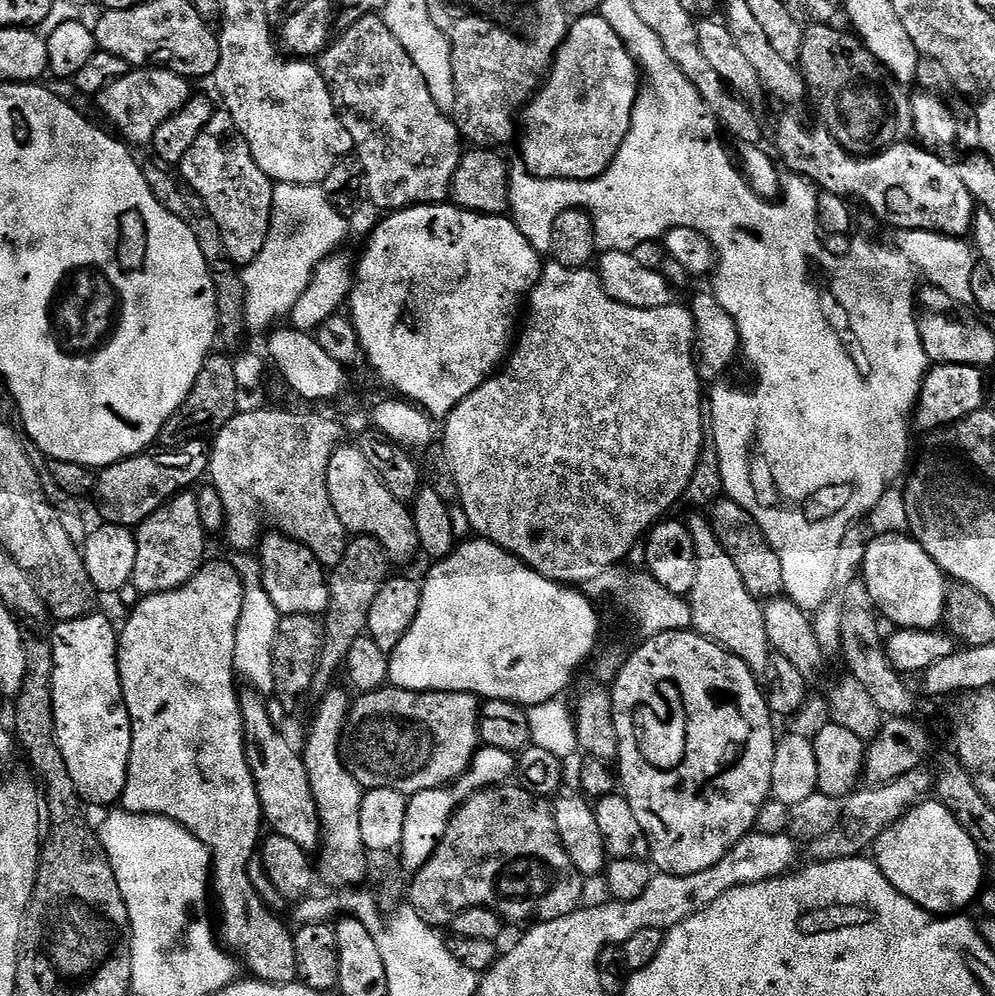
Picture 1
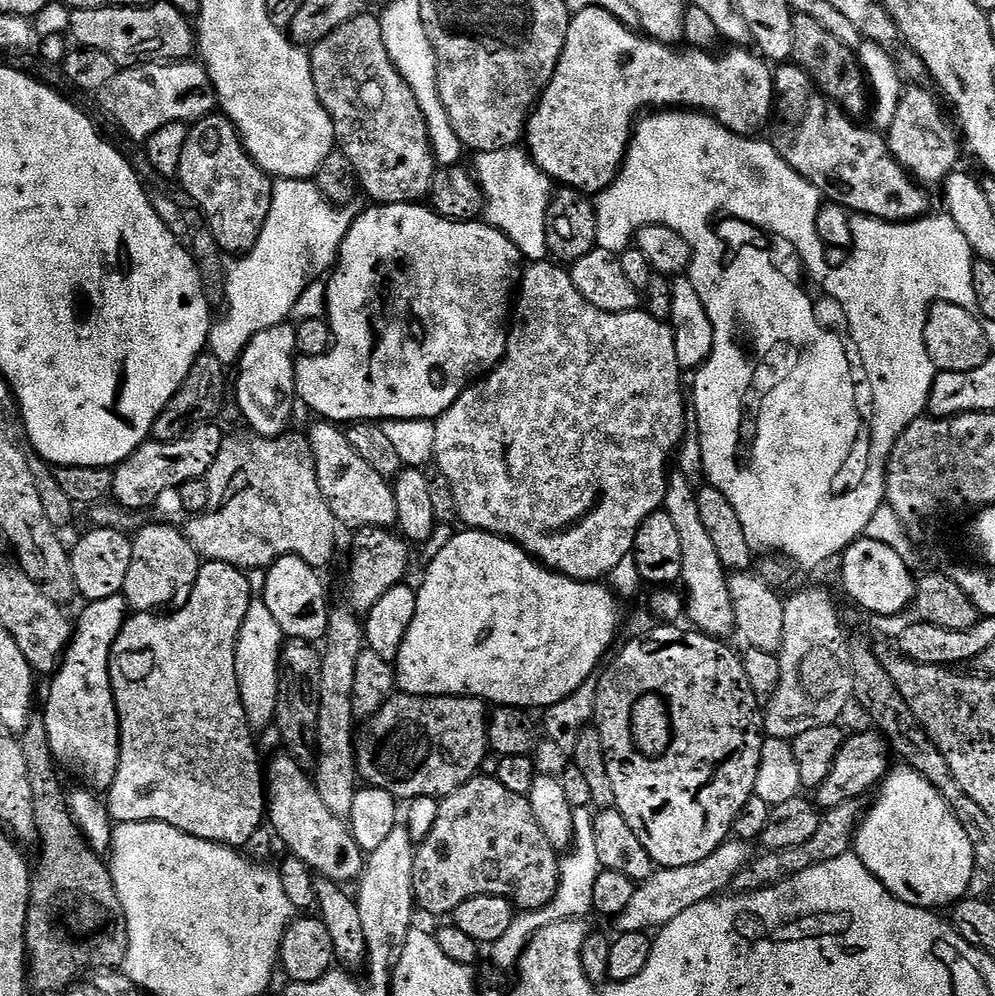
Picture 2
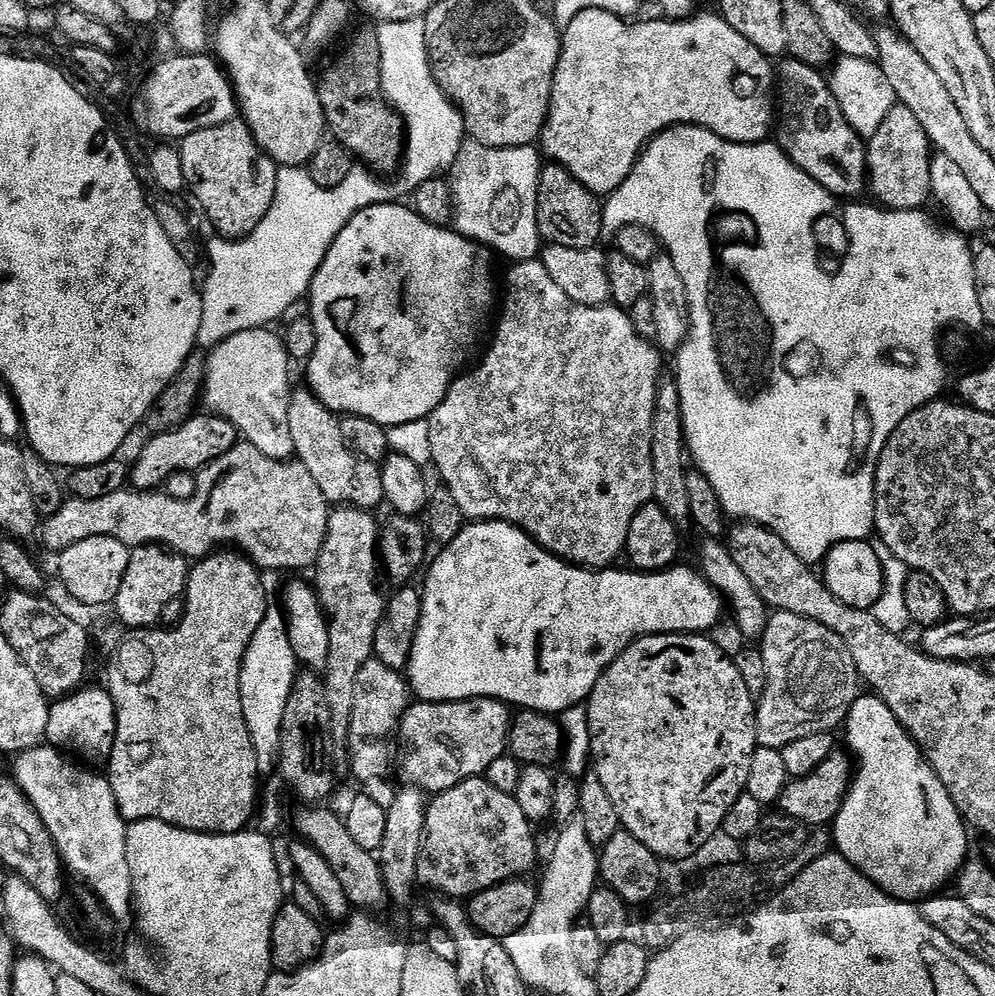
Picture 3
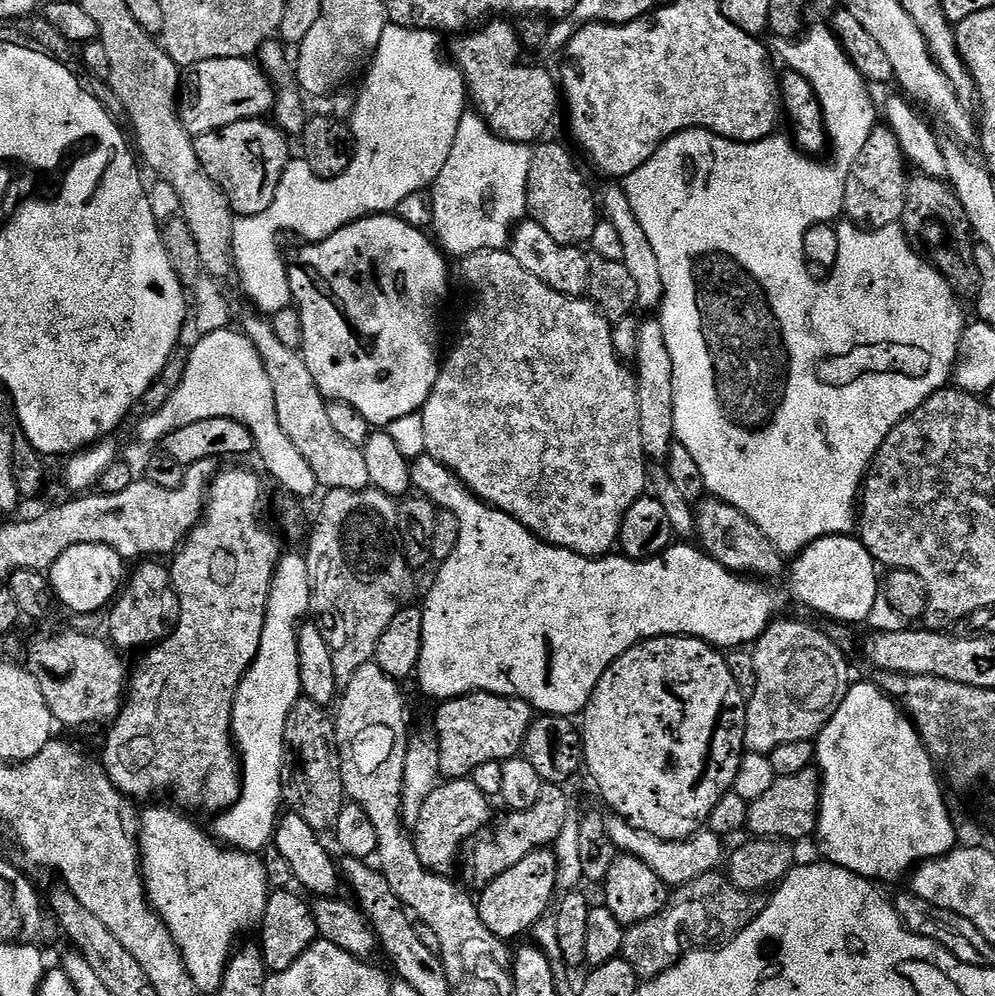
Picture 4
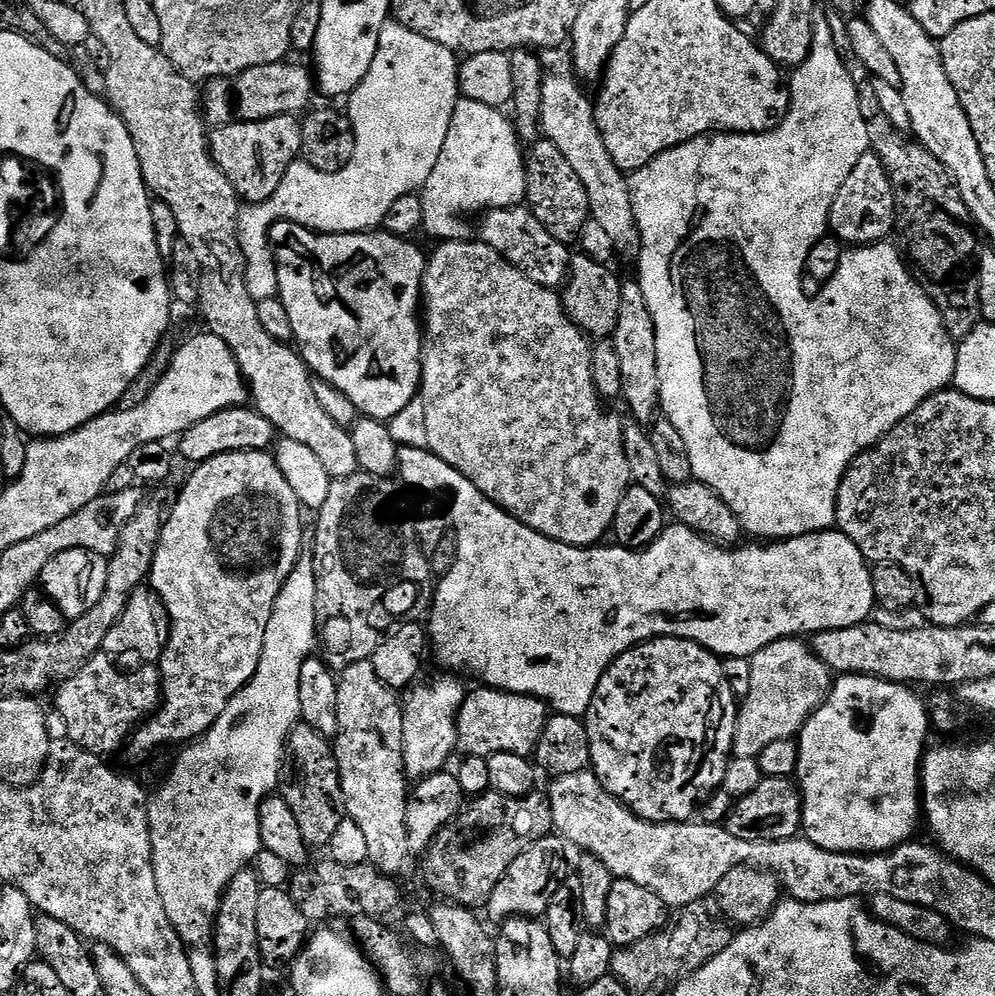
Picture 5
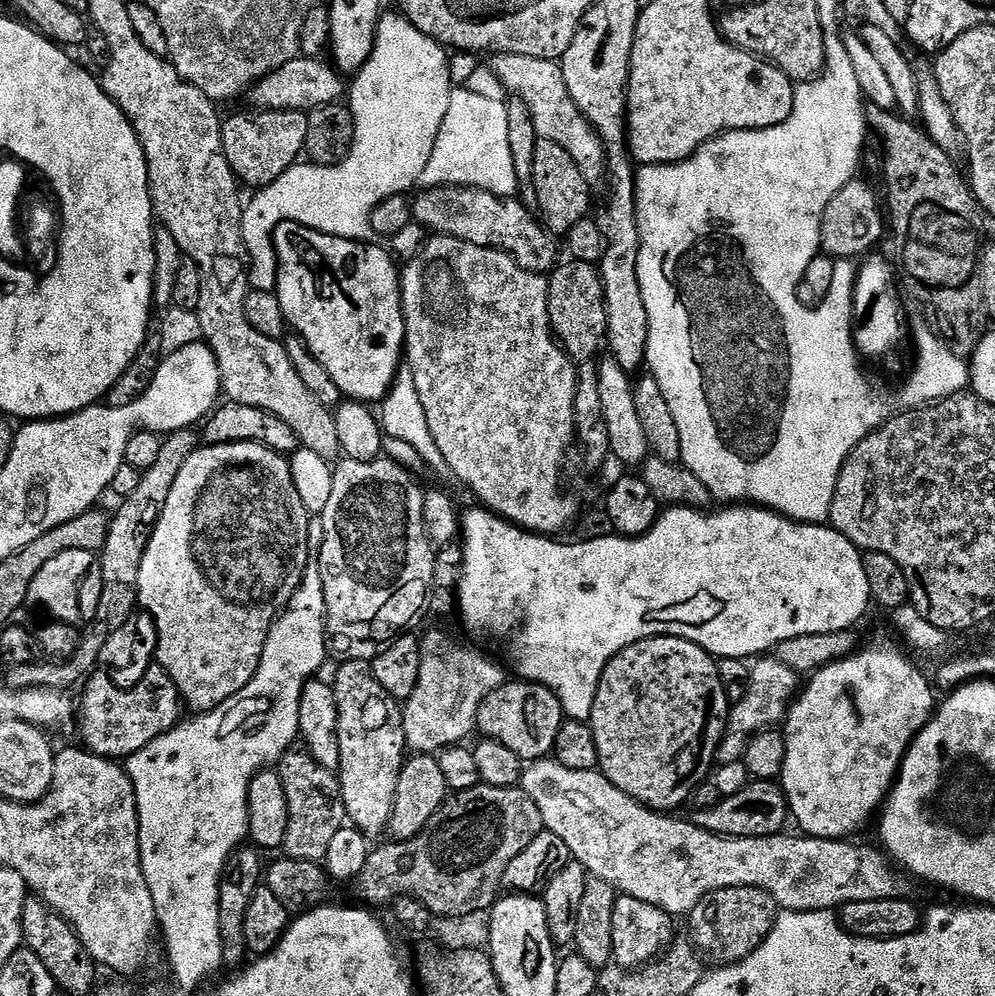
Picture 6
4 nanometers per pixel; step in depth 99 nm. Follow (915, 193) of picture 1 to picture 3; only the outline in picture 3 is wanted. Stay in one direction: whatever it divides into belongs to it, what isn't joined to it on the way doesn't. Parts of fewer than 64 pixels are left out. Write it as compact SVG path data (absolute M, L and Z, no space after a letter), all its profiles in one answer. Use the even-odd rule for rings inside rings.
M784 58L779 64L776 68L776 84L782 100L780 102L779 99L778 108L783 111L785 124L784 130L776 138L777 144L793 163L810 178L817 180L833 197L859 197L856 195L866 188L866 144L848 123L846 113L832 95L829 81L820 77L821 69L813 68L801 60Z

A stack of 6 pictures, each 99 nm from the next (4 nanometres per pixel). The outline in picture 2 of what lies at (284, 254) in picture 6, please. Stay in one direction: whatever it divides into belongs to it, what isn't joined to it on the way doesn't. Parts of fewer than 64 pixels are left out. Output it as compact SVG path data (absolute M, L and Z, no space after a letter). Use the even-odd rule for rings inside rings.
M400 203L373 205L353 219L346 238L340 247L340 255L327 277L328 288L332 292L352 292L352 312L336 308L330 315L332 326L332 346L320 356L300 356L295 361L296 394L301 405L317 412L319 419L337 426L347 426L353 422L383 422L392 419L424 419L436 421L438 417L460 397L465 387L477 378L483 378L499 364L508 349L510 313L514 308L514 293L522 279L526 261L518 246L510 238L487 222L473 218L454 220L447 218L424 204Z

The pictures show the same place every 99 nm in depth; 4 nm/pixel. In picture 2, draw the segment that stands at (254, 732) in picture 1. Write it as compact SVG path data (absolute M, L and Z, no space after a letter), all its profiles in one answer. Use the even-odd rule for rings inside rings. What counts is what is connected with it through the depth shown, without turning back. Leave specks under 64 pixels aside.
M281 754L281 756L276 756L272 761L267 761L266 764L266 820L270 825L272 823L272 828L276 831L276 836L281 840L282 843L288 847L287 851L291 853L291 855L296 856L302 862L306 862L306 866L312 869L313 873L317 877L323 878L325 880L332 880L335 884L339 884L341 886L348 886L348 883L359 881L360 873L364 871L364 865L366 863L365 853L361 852L360 847L358 846L358 842L354 842L354 838L352 837L352 831L348 829L347 823L341 817L335 816L334 814L330 814L330 809L326 806L326 802L322 802L321 796L318 795L318 790L316 789L316 781L313 779L311 775L306 771L304 767L301 766L293 756L289 756L287 754Z

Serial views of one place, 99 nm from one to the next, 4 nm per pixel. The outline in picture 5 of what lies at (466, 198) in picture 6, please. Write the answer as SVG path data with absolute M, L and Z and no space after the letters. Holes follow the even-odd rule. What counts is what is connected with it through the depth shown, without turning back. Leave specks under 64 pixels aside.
M527 207L494 208L485 211L482 219L484 221L480 224L479 236L482 243L490 246L499 256L504 257L518 270L525 272L531 280L538 282L544 288L556 290L569 279L573 261L573 257L571 255L568 256L569 245L565 241L554 238L554 234L550 234L550 230L546 230L542 226L542 222L538 222L538 218Z

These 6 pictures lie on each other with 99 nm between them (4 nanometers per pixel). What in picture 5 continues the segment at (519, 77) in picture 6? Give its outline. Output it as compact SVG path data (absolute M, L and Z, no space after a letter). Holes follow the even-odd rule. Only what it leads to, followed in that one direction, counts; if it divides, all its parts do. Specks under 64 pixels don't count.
M552 74L545 77L542 86L541 131L545 139L558 146L575 174L582 179L587 190L587 201L590 202L590 218L598 222L600 231L608 236L611 247L633 255L641 246L641 236L634 218L627 175L606 150L605 140L597 125L595 103L590 96L586 96L580 88L582 86L573 77L570 78Z

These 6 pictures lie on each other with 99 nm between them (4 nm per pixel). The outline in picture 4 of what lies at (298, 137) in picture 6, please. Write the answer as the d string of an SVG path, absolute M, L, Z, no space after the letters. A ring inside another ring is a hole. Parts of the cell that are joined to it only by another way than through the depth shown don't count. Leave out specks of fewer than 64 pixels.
M264 118L234 122L194 140L202 170L226 194L237 217L262 214L262 210L268 209L274 194L278 194L282 174L290 166L289 137L275 123L268 122Z

